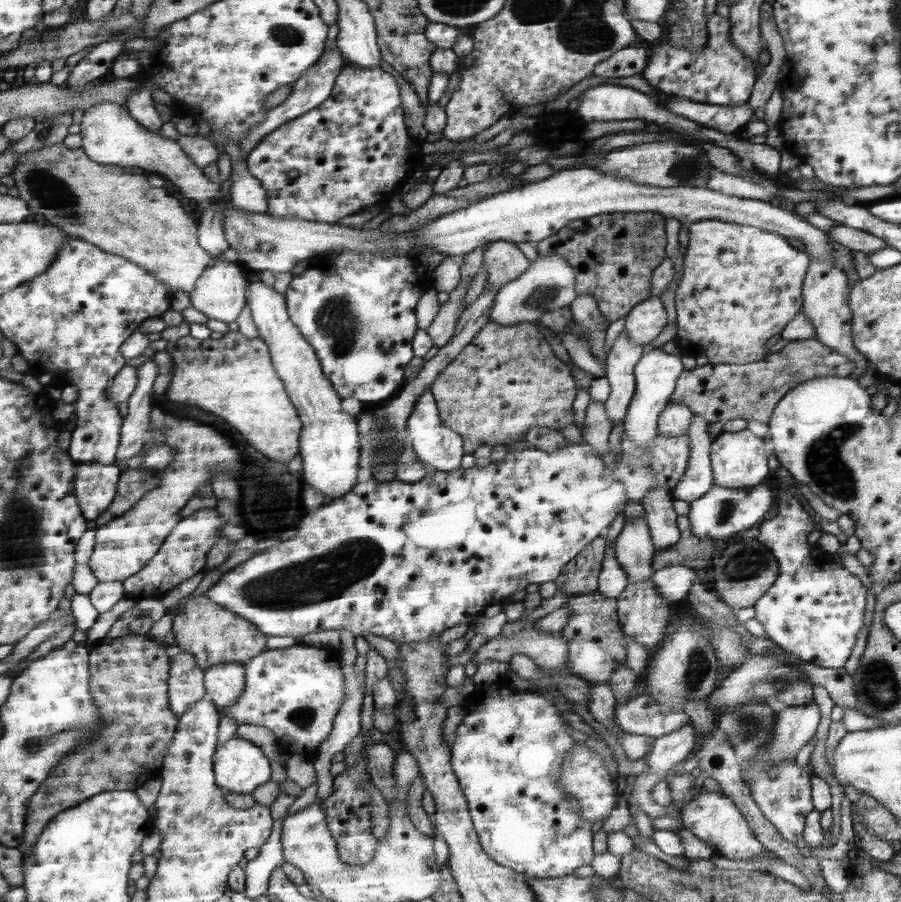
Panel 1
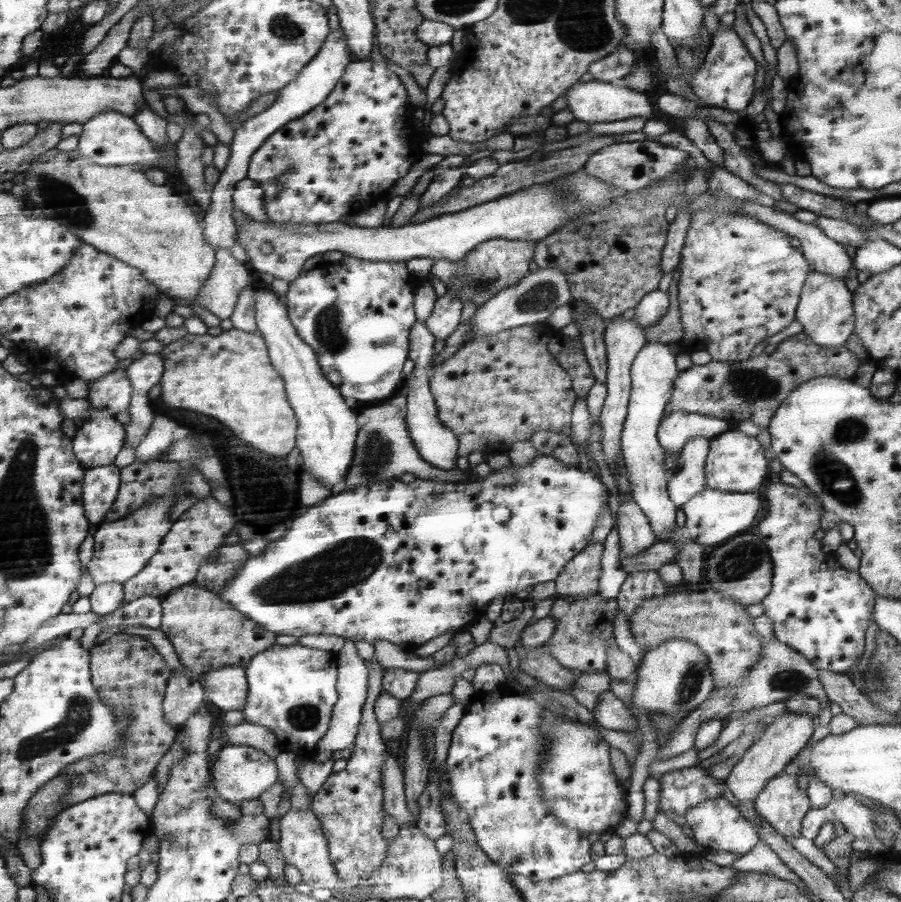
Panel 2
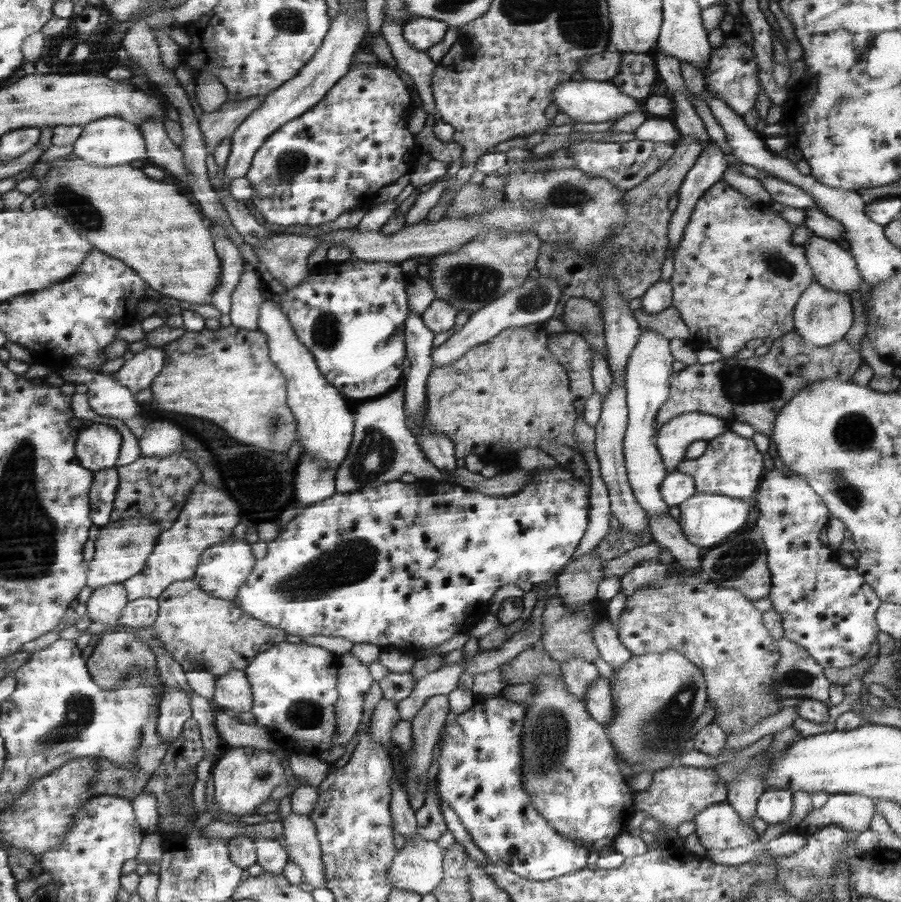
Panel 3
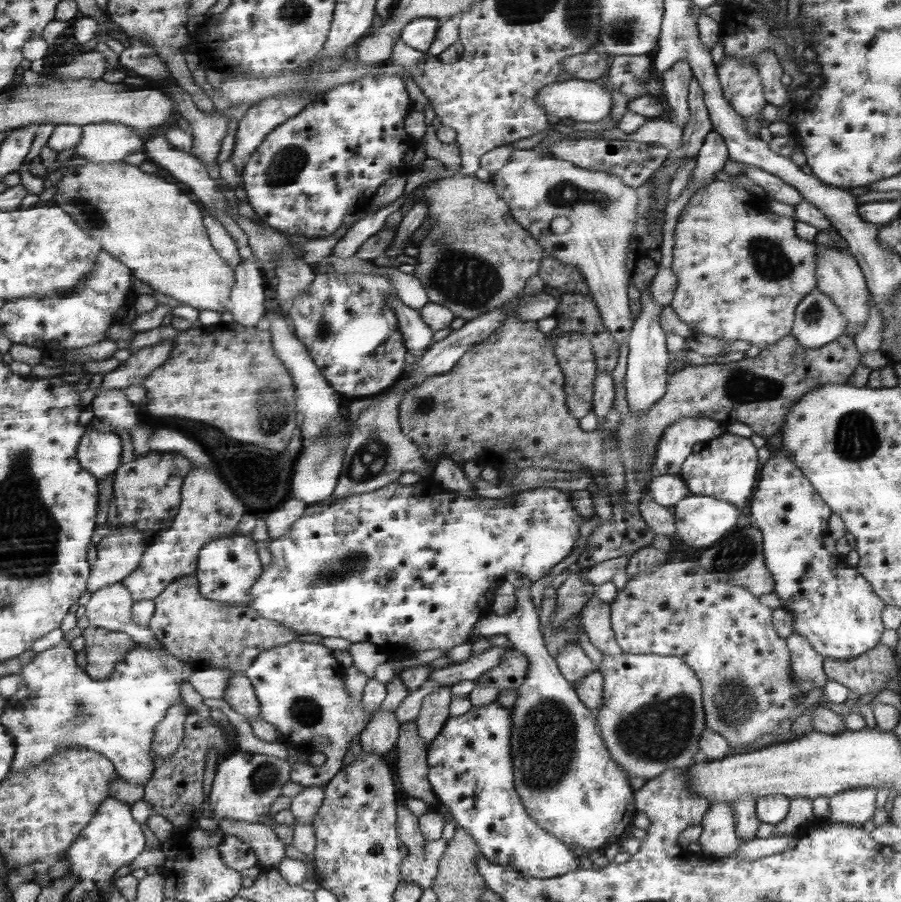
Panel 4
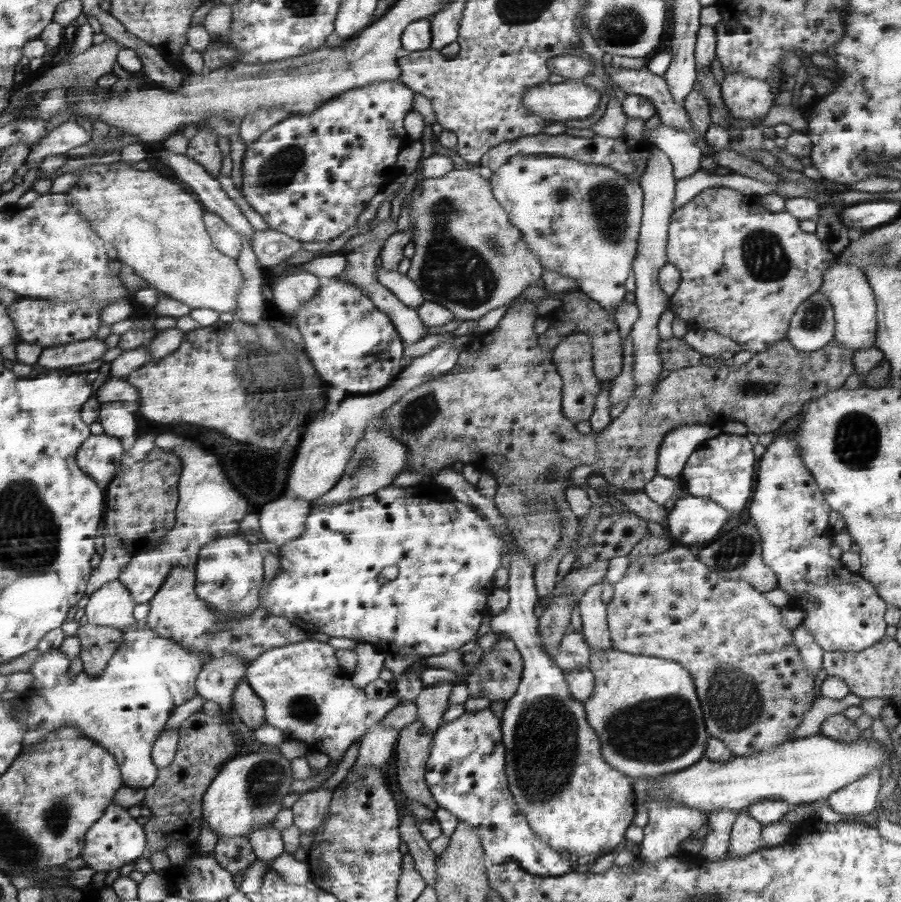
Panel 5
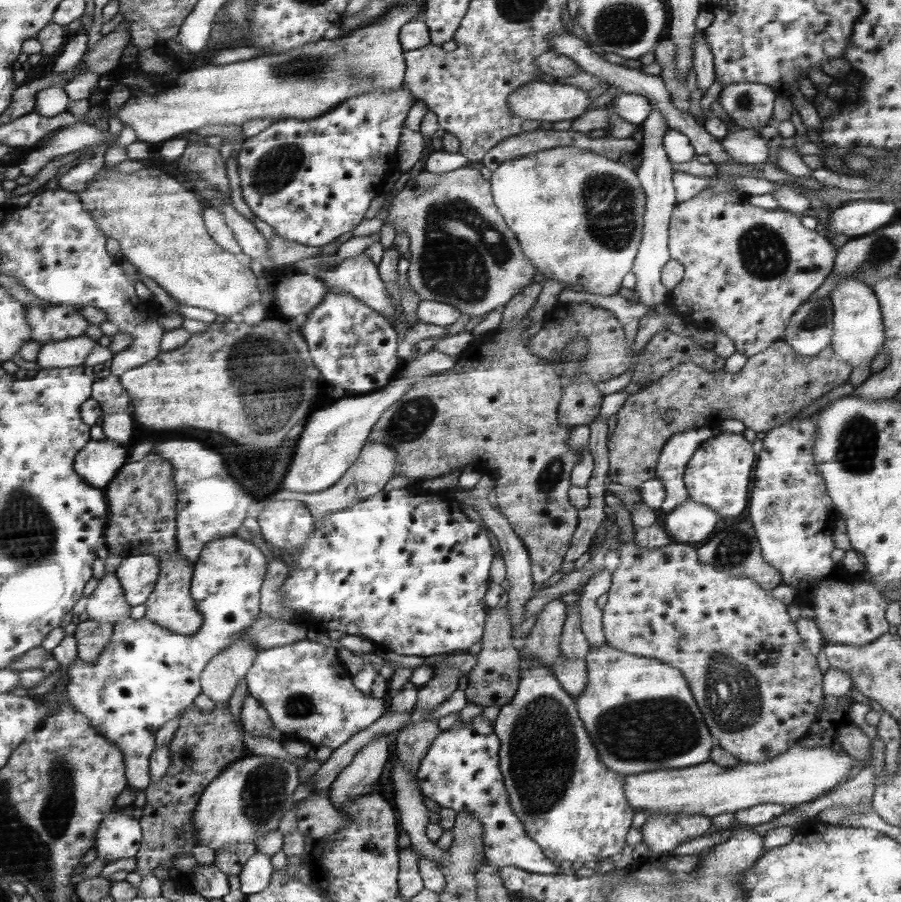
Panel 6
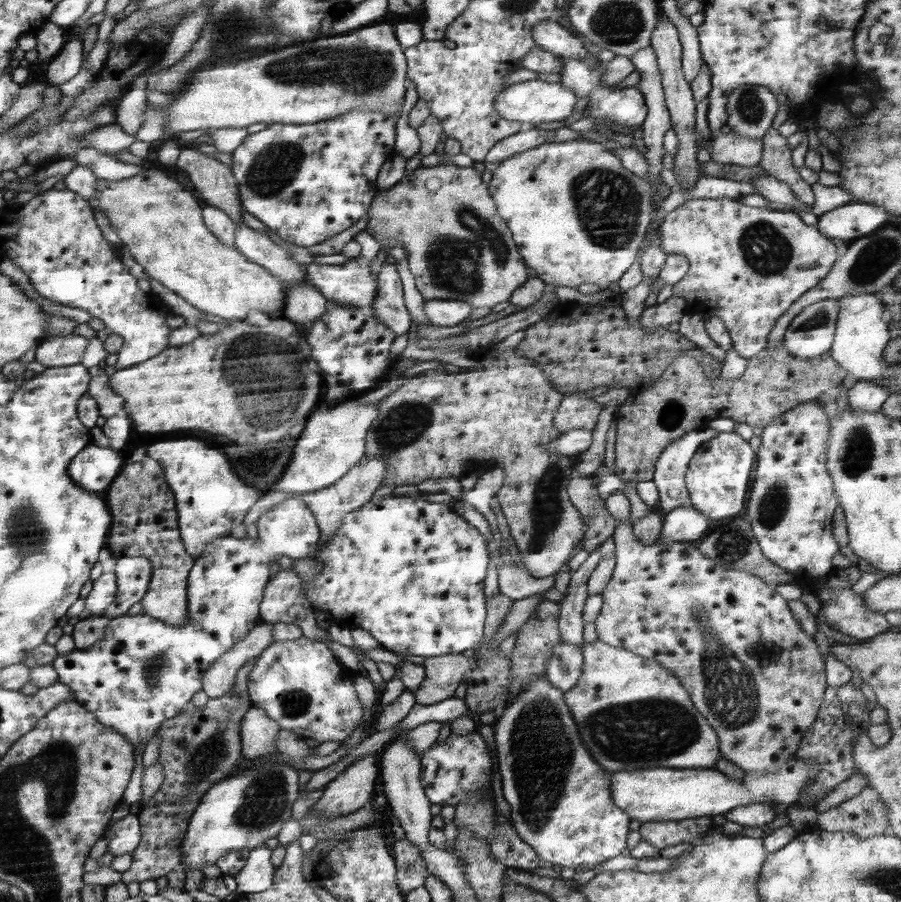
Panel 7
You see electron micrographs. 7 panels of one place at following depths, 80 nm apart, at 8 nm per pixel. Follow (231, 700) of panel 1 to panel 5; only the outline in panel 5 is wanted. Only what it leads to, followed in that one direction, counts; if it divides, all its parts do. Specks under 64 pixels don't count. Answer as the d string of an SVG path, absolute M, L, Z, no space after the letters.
M241 680L233 695L235 711L239 714L241 721L251 730L257 730L268 723L264 701L261 700L249 682Z

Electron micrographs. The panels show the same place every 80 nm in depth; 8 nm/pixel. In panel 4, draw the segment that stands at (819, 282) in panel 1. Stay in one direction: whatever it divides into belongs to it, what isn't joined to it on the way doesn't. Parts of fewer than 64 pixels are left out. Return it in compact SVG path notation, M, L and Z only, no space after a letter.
M813 290L805 295L796 306L790 335L795 336L803 348L817 349L823 347L824 344L831 343L833 339L839 338L843 334L845 326L847 326L847 320L844 320L839 305L825 293Z

